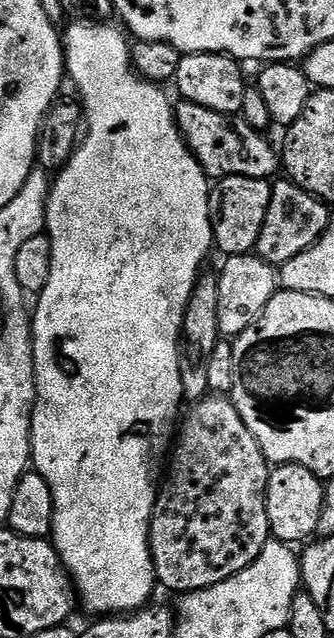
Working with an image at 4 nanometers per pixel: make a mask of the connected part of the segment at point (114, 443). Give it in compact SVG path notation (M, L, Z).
M74 20L67 30L64 30L64 70L74 81L74 86L78 89L78 94L82 97L80 101L80 109L84 115L84 133L81 135L80 141L74 148L74 155L66 162L61 170L57 171L56 177L53 179L50 187L50 194L46 197L46 228L45 235L49 238L52 244L52 272L48 272L48 284L44 284L42 293L37 295L36 302L38 307L32 313L32 337L34 340L34 387L36 388L36 396L34 397L34 415L30 421L30 456L32 466L36 473L46 482L52 494L54 501L54 529L52 531L52 545L55 552L58 554L58 560L62 564L63 570L66 571L73 589L76 591L77 597L80 599L80 606L87 610L90 614L98 614L94 616L117 616L120 614L129 614L135 610L142 609L151 601L150 598L154 594L154 586L156 587L156 579L154 577L154 561L150 555L150 517L154 511L154 501L158 498L160 489L160 470L158 474L158 461L163 461L164 455L171 449L172 439L176 434L176 423L180 418L180 411L184 406L182 396L182 385L180 384L180 364L178 363L178 344L182 337L182 321L186 315L188 308L188 300L194 286L198 283L200 275L203 273L202 265L206 262L206 257L209 256L210 250L215 249L214 244L214 229L210 223L210 191L212 189L211 179L207 178L205 172L200 168L200 164L192 156L192 152L186 146L186 142L182 139L182 134L178 131L177 123L174 121L175 103L170 102L170 98L165 94L163 87L156 82L148 82L145 79L140 79L137 76L137 71L133 68L133 63L130 60L131 43L126 42L127 35L123 33L117 25L109 26L106 20Z

